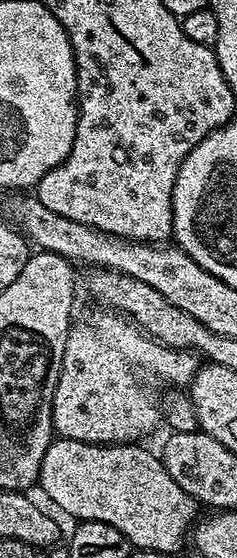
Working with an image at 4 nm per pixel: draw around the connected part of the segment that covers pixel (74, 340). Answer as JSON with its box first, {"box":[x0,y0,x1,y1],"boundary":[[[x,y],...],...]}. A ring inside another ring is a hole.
{"box":[51,310,201,446],"boundary":[[[95,310],[91,317],[88,318],[84,324],[76,323],[74,326],[67,329],[67,341],[63,347],[63,357],[61,358],[61,370],[59,371],[59,377],[57,378],[57,386],[55,387],[55,393],[53,394],[53,402],[51,403],[51,426],[52,429],[60,437],[65,439],[80,440],[81,443],[89,444],[102,444],[104,446],[109,444],[121,444],[126,442],[138,441],[139,437],[151,432],[155,428],[155,423],[160,423],[161,420],[161,408],[158,403],[155,404],[151,401],[151,396],[145,389],[139,385],[138,372],[152,372],[155,376],[160,376],[163,380],[168,380],[171,386],[181,386],[177,384],[183,384],[183,386],[190,385],[191,377],[199,371],[201,367],[201,360],[196,353],[185,352],[177,348],[166,348],[164,344],[158,344],[150,336],[139,331],[134,324],[128,322],[122,315],[116,314],[110,310]]]}

